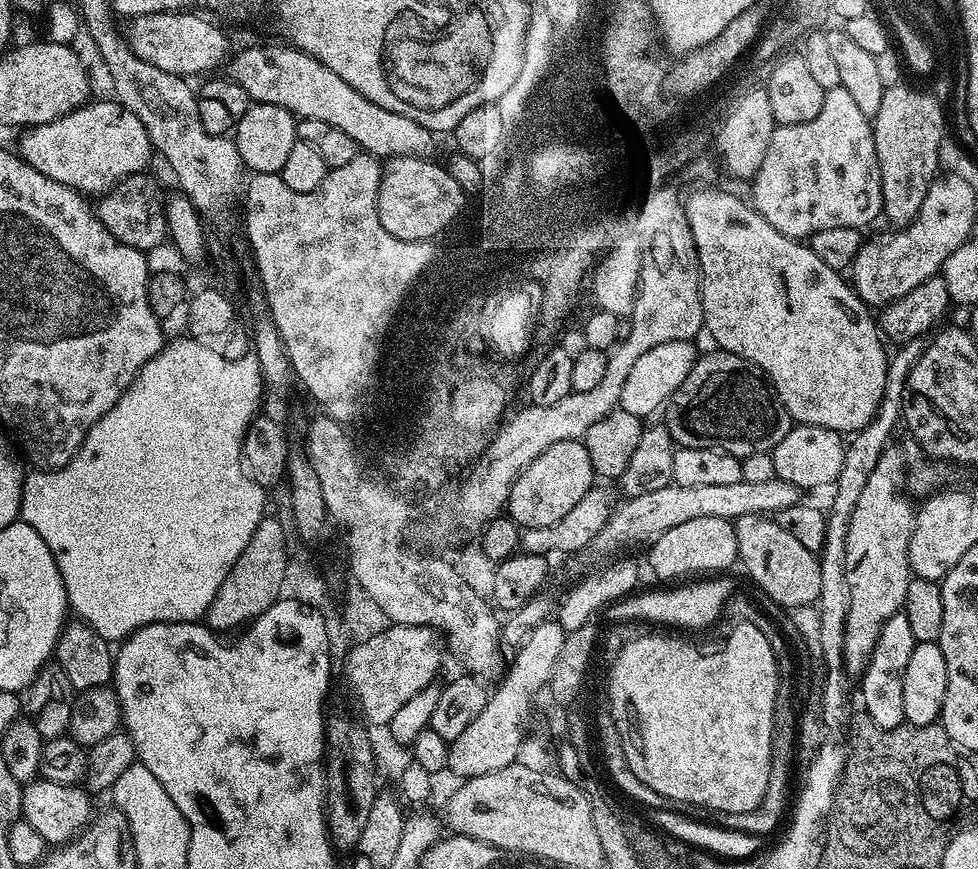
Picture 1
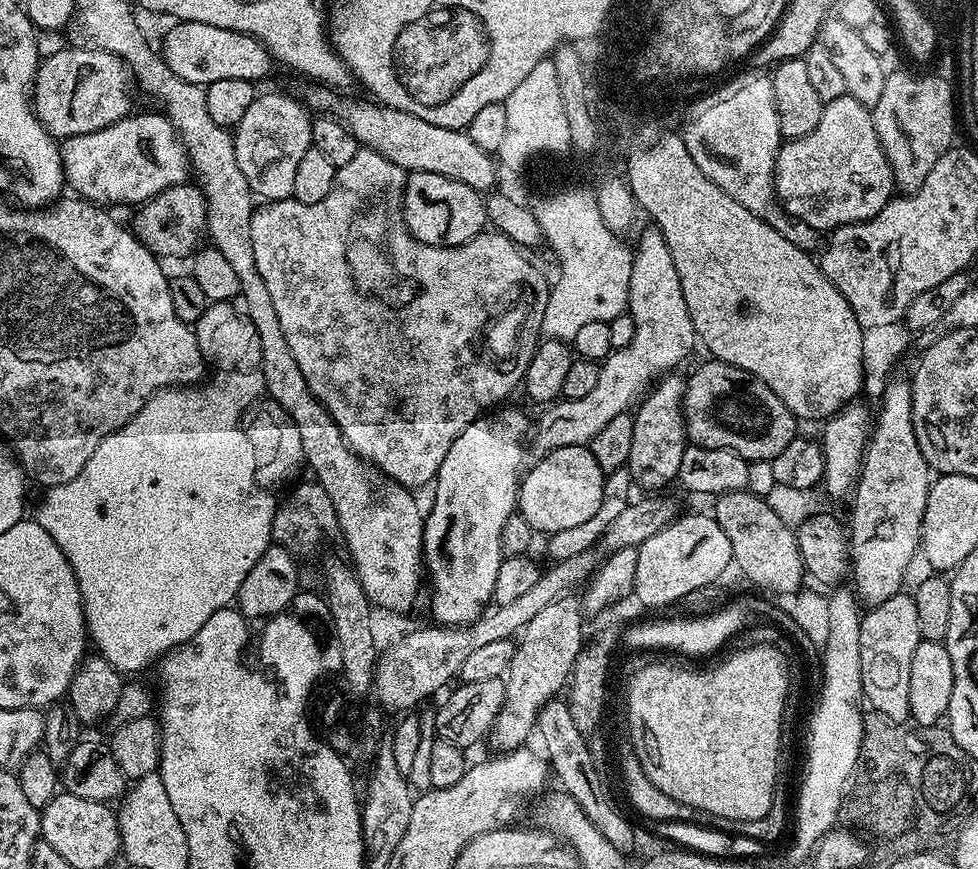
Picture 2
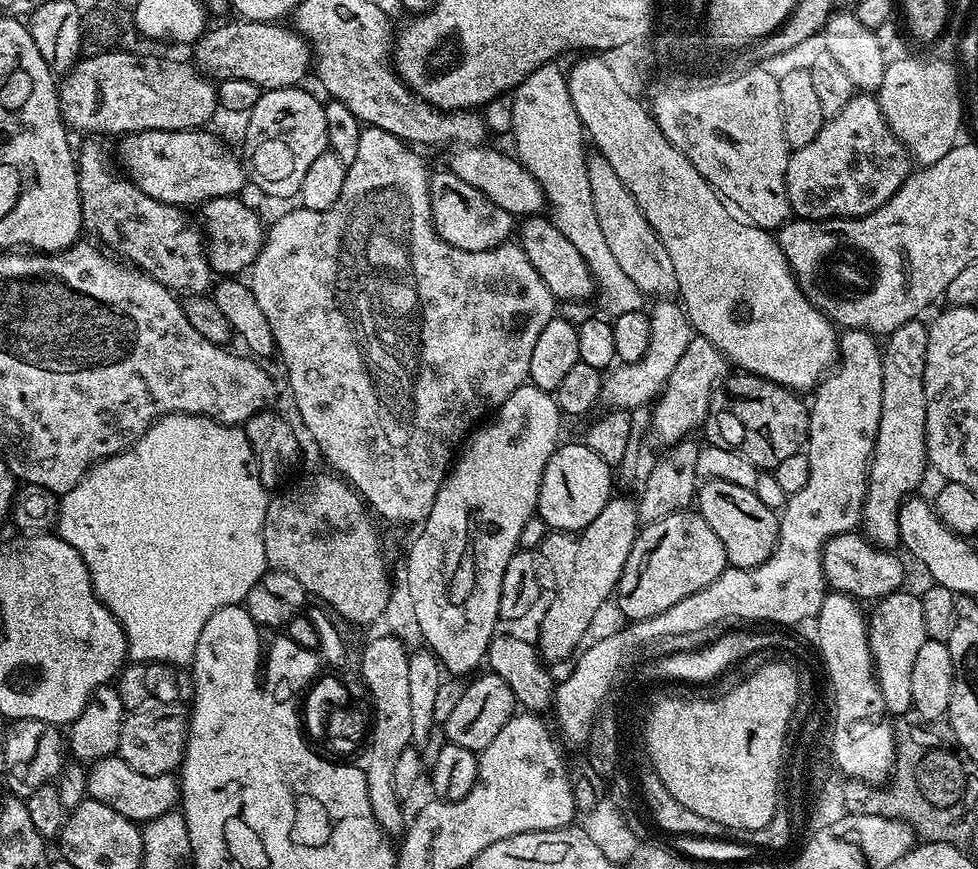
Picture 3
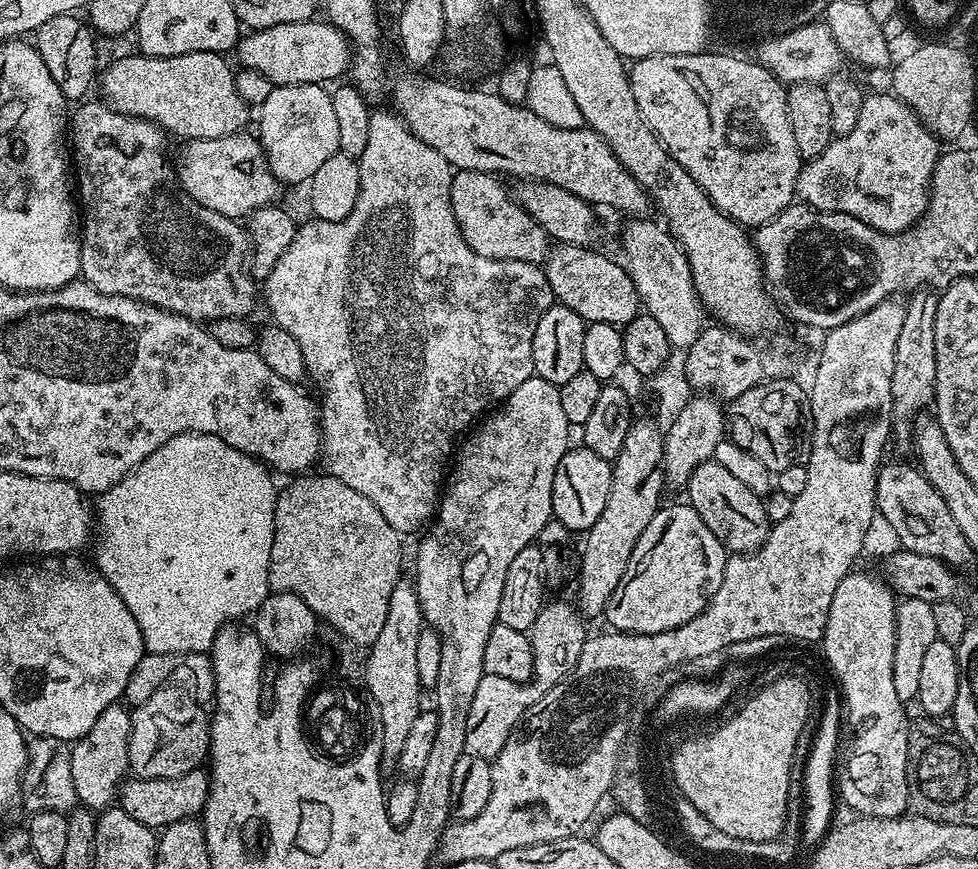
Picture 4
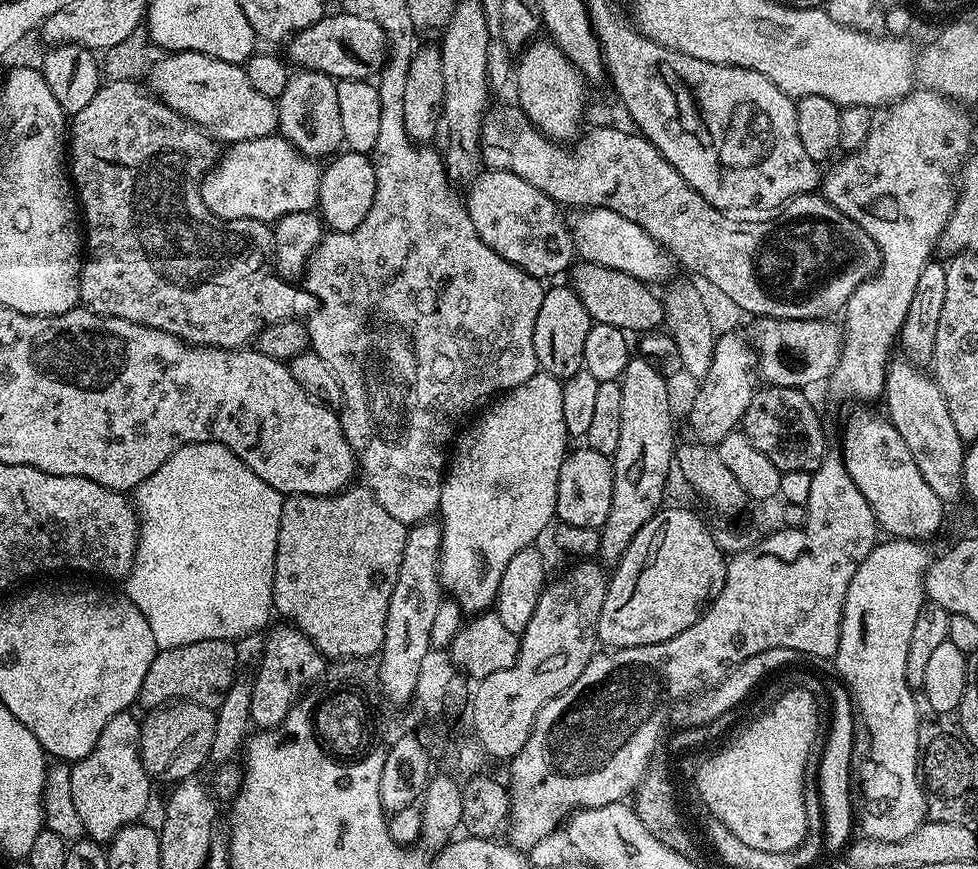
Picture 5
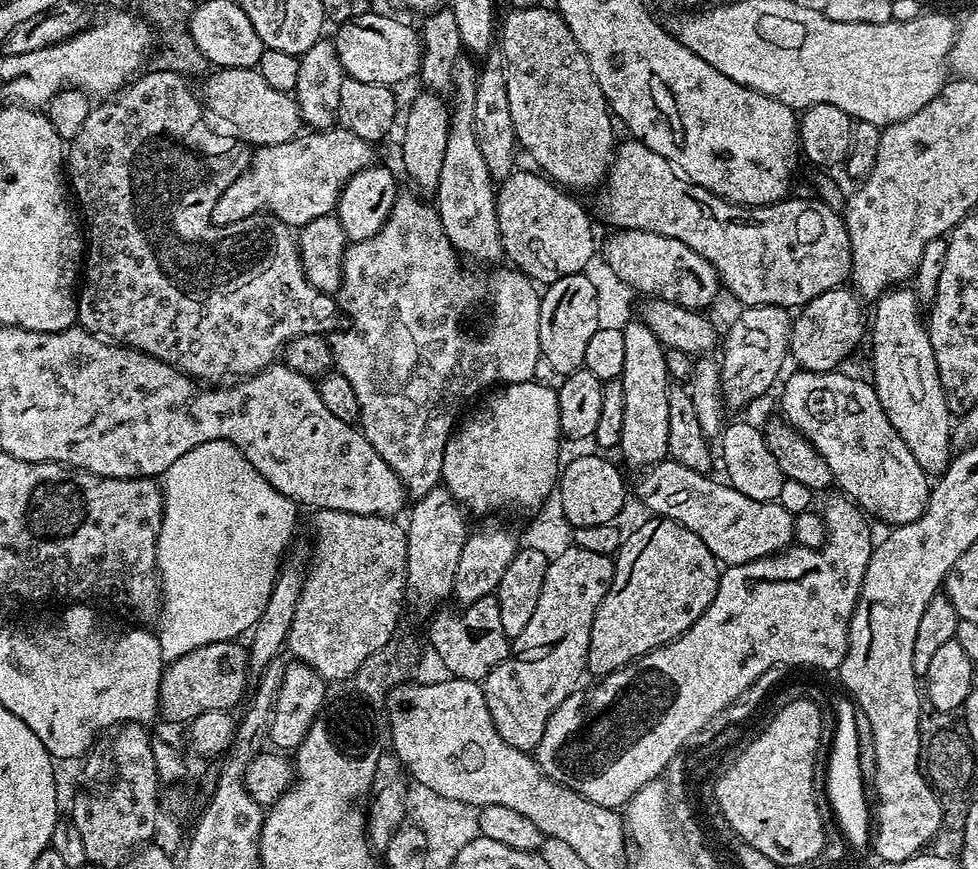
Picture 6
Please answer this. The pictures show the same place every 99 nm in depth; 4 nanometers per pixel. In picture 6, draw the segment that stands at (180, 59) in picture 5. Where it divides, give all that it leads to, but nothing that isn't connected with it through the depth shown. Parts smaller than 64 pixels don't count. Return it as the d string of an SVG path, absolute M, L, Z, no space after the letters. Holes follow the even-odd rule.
M217 67L209 71L202 82L202 100L207 111L233 124L239 139L249 145L274 146L278 142L290 142L295 136L301 135L302 121L295 99L282 90L273 90L266 83L266 78L262 78L259 67Z

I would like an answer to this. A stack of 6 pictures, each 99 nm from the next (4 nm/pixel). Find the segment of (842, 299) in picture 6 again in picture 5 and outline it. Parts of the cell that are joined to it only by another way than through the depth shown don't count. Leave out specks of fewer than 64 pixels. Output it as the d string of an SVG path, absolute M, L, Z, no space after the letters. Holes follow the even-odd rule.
M766 316L755 321L750 344L755 351L758 376L773 388L811 389L811 384L827 381L840 357L842 328L831 319L775 320Z

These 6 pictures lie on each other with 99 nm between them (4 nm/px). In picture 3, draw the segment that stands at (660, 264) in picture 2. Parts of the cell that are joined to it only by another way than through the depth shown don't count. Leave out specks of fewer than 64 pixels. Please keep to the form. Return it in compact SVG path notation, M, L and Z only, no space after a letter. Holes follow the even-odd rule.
M660 300L653 310L650 310L650 342L645 356L636 362L621 363L613 367L604 376L604 385L600 391L601 405L609 409L622 408L631 410L644 405L651 405L664 391L670 374L674 374L674 366L678 366L678 358L686 354L686 346L690 346L694 335L692 323L681 305L672 300Z

